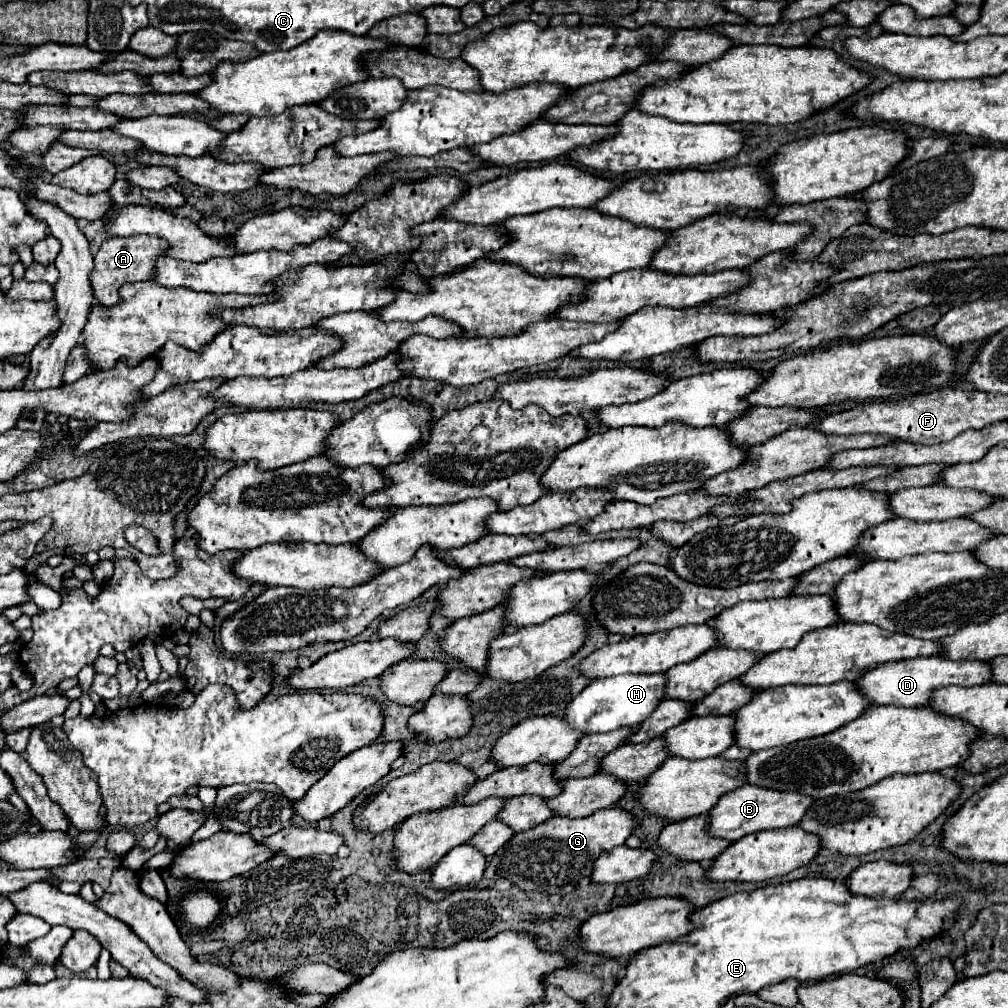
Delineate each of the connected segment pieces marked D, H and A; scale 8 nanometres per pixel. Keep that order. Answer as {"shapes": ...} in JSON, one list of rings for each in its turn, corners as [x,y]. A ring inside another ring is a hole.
{"shapes":[[[[918,656],[912,660],[898,660],[882,664],[870,672],[866,672],[856,684],[864,696],[872,700],[876,706],[894,704],[894,706],[928,706],[932,692],[944,686],[978,686],[992,680],[992,666],[980,660],[950,660],[938,656]]],[[[620,674],[594,680],[566,708],[566,720],[582,734],[610,732],[624,726],[638,726],[664,700],[666,674]]],[[[112,236],[108,238],[102,248],[94,254],[94,270],[92,270],[92,288],[94,296],[102,306],[116,306],[120,302],[118,290],[126,282],[140,282],[140,280],[152,280],[152,262],[156,262],[158,256],[164,256],[164,250],[168,248],[168,242],[162,238],[152,236]]]]}

